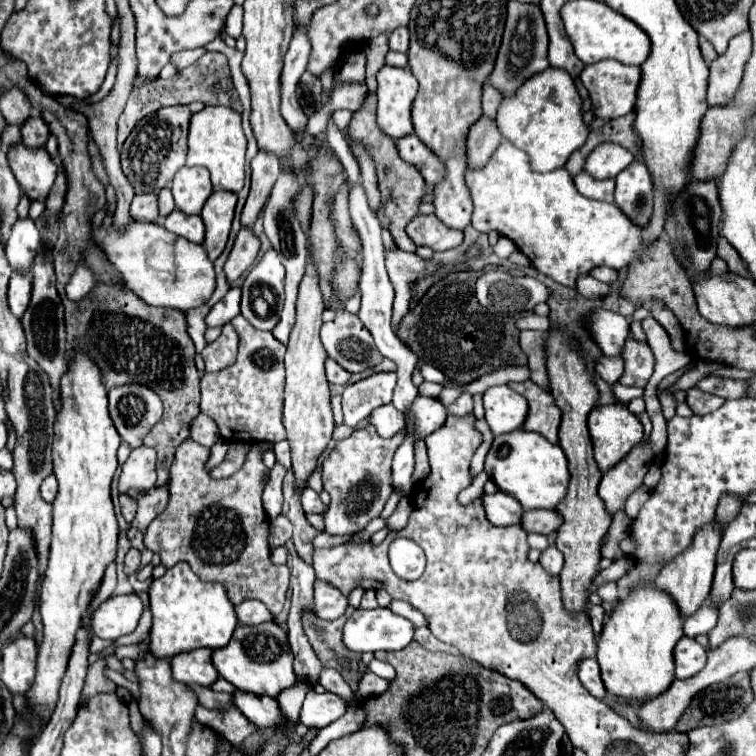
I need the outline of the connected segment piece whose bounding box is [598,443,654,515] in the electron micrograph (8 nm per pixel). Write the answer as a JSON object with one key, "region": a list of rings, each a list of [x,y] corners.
{"region":[[[638,445],[634,451],[630,451],[630,459],[622,463],[622,467],[614,467],[614,471],[606,471],[600,485],[598,495],[602,497],[606,511],[610,515],[624,509],[624,503],[628,495],[632,495],[638,487],[642,487],[644,475],[652,463],[652,449],[648,445]]]}

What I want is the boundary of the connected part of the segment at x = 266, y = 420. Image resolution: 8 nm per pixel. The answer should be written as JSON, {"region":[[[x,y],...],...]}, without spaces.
{"region":[[[244,315],[232,319],[234,329],[240,337],[238,359],[230,367],[202,377],[202,403],[204,415],[212,417],[220,429],[220,437],[226,443],[244,441],[282,441],[286,439],[286,429],[282,425],[284,407],[284,353],[282,345],[270,331],[260,331],[250,325]]]}

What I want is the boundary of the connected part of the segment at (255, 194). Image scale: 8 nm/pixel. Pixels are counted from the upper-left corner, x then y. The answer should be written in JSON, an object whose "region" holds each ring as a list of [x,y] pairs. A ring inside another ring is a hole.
{"region":[[[258,151],[258,155],[252,159],[252,187],[250,187],[250,195],[248,195],[248,201],[242,211],[244,229],[254,227],[266,199],[270,197],[270,191],[272,191],[272,185],[274,185],[278,173],[280,173],[278,163],[274,163],[274,159],[270,159],[270,155],[262,155]]]}

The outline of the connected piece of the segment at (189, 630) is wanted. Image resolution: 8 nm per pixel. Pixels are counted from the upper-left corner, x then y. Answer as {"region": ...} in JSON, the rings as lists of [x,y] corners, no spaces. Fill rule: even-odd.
{"region":[[[176,563],[160,579],[150,585],[150,609],[154,615],[150,631],[150,649],[156,657],[174,657],[182,651],[198,647],[220,649],[230,641],[238,617],[222,583],[202,581],[188,563]]]}

